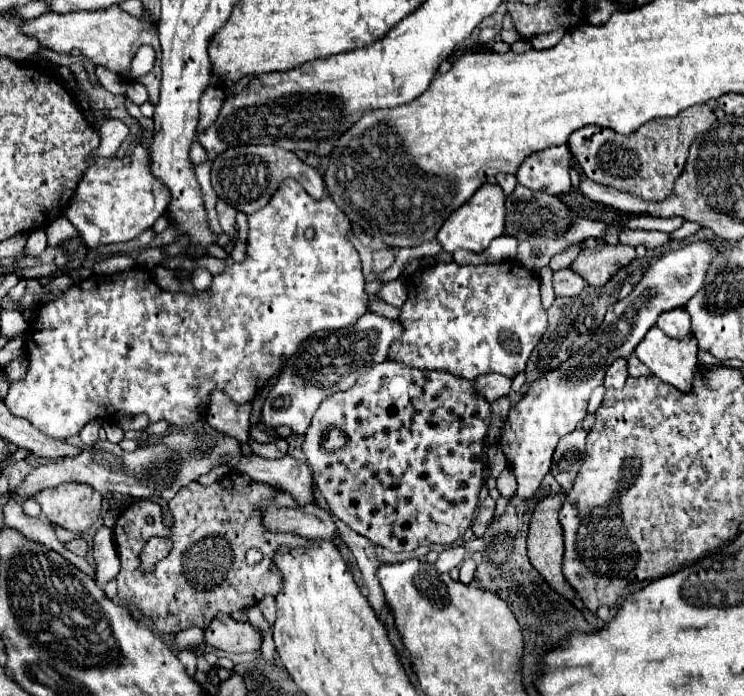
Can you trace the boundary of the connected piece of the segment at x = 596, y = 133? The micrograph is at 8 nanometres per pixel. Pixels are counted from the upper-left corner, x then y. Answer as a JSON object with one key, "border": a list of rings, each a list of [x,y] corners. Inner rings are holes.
{"border":[[[707,105],[689,107],[675,119],[651,119],[635,135],[619,135],[605,127],[581,127],[571,133],[569,149],[581,171],[595,183],[615,187],[619,191],[643,197],[647,201],[663,201],[671,195],[681,175],[691,141],[717,121]]]}

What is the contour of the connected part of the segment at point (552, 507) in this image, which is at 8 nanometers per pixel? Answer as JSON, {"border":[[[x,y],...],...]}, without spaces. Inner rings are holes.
{"border":[[[557,493],[557,495],[549,495],[545,499],[541,499],[533,511],[531,523],[529,523],[529,537],[527,537],[527,551],[529,551],[529,561],[531,565],[543,575],[543,579],[565,599],[573,599],[577,593],[575,589],[565,581],[563,573],[561,573],[561,561],[563,561],[563,531],[561,525],[557,521],[557,513],[561,509],[565,501],[565,493]]]}

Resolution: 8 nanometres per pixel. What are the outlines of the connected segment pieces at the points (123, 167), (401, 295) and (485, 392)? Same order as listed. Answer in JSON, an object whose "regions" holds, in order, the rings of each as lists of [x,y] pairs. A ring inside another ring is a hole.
{"regions":[[[[135,147],[133,157],[125,159],[95,159],[79,181],[65,215],[75,225],[79,239],[85,247],[99,247],[109,243],[131,241],[165,213],[169,193],[159,179],[149,171],[149,153],[145,147]]],[[[398,278],[391,281],[391,283],[385,283],[385,285],[381,285],[381,287],[377,289],[377,297],[379,297],[381,301],[389,303],[389,305],[401,307],[401,305],[405,303],[405,297],[407,297],[403,281]]],[[[479,375],[479,379],[473,381],[475,391],[479,391],[479,395],[483,395],[483,399],[487,399],[489,403],[493,403],[495,399],[503,397],[509,393],[511,389],[511,379],[503,377],[503,375]]]]}

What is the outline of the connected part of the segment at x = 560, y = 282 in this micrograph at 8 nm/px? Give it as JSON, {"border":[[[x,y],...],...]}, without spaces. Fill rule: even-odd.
{"border":[[[563,269],[553,273],[553,289],[557,297],[579,295],[579,291],[583,291],[585,287],[587,287],[587,281],[573,269]]]}

